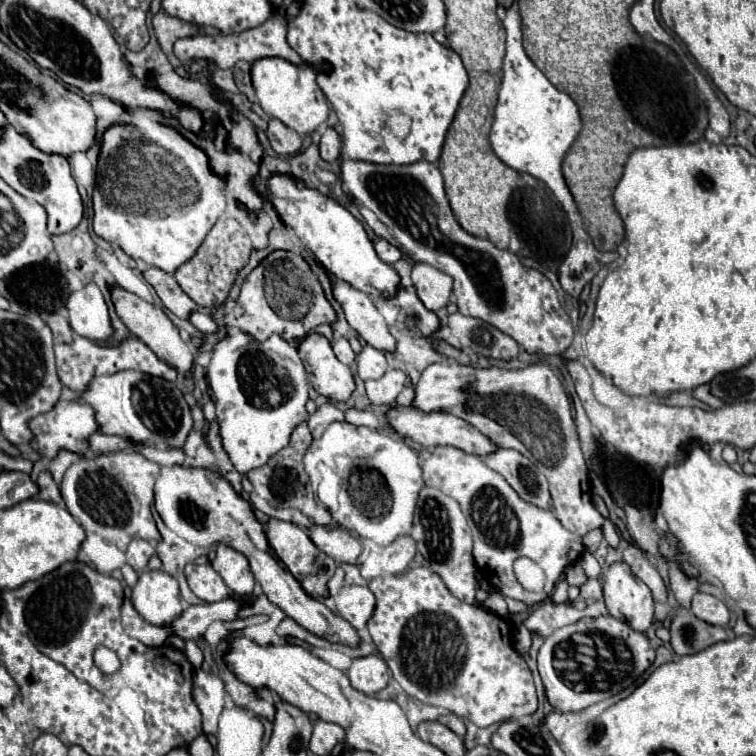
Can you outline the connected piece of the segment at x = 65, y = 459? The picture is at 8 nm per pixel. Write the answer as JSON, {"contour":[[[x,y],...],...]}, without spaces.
{"contour":[[[62,449],[62,451],[58,451],[58,455],[56,455],[54,459],[46,461],[46,471],[50,471],[50,473],[52,473],[52,477],[54,477],[54,481],[56,481],[56,483],[60,483],[60,481],[62,481],[64,471],[66,471],[74,461],[78,461],[78,459],[80,459],[80,455],[78,455],[78,453]]]}

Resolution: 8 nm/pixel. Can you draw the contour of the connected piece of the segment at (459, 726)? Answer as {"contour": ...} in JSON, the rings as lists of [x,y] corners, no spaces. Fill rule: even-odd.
{"contour":[[[446,715],[446,717],[440,717],[438,719],[442,725],[446,725],[448,729],[452,729],[458,737],[464,737],[466,735],[466,725],[464,725],[464,721],[460,719],[460,717],[456,717],[456,715]]]}

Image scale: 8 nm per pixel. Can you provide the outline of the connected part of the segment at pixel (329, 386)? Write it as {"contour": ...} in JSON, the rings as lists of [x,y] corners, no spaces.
{"contour":[[[310,333],[300,341],[298,353],[306,367],[312,387],[320,395],[332,401],[346,401],[352,395],[352,371],[348,365],[338,361],[338,357],[332,351],[330,339],[326,339],[320,333]]]}

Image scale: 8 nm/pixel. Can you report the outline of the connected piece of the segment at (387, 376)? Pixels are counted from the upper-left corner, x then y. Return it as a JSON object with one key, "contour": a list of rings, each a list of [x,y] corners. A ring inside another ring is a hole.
{"contour":[[[388,369],[380,379],[366,381],[366,393],[374,405],[392,405],[406,385],[406,375],[400,369]]]}

